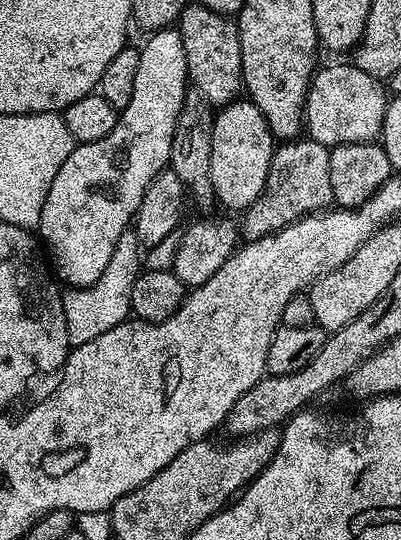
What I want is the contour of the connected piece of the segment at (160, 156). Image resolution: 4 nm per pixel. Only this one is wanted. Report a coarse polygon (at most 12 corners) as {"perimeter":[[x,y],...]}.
{"perimeter":[[179,30],[139,48],[130,105],[73,146],[38,235],[69,288],[102,277],[170,164]]}

